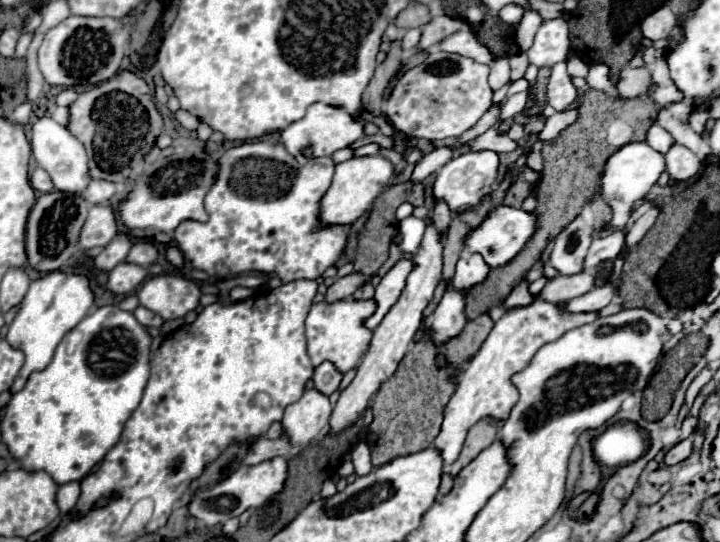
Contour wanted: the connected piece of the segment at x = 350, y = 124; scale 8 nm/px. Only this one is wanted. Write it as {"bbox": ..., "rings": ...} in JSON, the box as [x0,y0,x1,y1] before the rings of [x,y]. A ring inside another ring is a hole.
{"bbox":[281,102,365,158],"rings":[[[315,102],[313,106],[309,106],[307,114],[301,120],[297,120],[297,122],[289,124],[285,130],[281,130],[281,142],[285,144],[289,154],[293,154],[297,158],[305,158],[301,154],[301,150],[305,146],[311,146],[313,156],[331,156],[335,150],[351,146],[355,140],[359,140],[365,134],[363,126],[365,126],[363,118],[353,118],[341,106],[331,106],[331,104],[325,104],[325,102]]]}

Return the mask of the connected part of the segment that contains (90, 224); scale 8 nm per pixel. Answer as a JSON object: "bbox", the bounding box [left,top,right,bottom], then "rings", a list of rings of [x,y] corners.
{"bbox":[79,204,117,250],"rings":[[[97,204],[89,208],[89,218],[81,230],[79,246],[89,250],[105,246],[117,236],[117,216],[111,204]]]}

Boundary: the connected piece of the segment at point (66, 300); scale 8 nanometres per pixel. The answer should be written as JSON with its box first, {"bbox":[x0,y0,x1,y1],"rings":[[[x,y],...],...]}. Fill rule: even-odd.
{"bbox":[7,270,95,394],"rings":[[[55,270],[31,280],[29,290],[19,304],[19,312],[15,314],[7,332],[7,342],[11,344],[11,348],[17,348],[25,354],[25,364],[21,366],[11,386],[13,394],[21,390],[21,386],[25,386],[25,378],[29,378],[33,370],[41,370],[41,366],[49,364],[49,358],[53,358],[53,350],[57,348],[57,342],[61,342],[61,338],[73,326],[77,326],[77,322],[81,322],[81,318],[85,318],[93,302],[95,302],[95,294],[91,290],[89,278],[83,274],[63,274]]]}

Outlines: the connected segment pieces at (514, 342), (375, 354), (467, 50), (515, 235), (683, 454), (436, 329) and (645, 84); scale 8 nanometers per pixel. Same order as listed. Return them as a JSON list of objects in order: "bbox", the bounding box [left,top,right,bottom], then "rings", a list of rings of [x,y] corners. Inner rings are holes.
[{"bbox":[435,296,599,464],"rings":[[[533,296],[533,302],[527,306],[505,308],[487,340],[481,344],[479,352],[465,362],[459,386],[445,408],[445,422],[441,426],[441,434],[435,438],[435,448],[441,450],[445,464],[457,460],[457,454],[461,452],[469,426],[473,426],[481,418],[495,418],[495,420],[509,418],[513,406],[519,400],[519,390],[511,382],[511,376],[521,372],[541,346],[561,338],[571,328],[593,322],[595,318],[599,318],[599,312],[583,312],[583,314],[561,312],[555,304],[543,300],[541,296]]]},{"bbox":[329,224,443,434],"rings":[[[427,224],[423,242],[421,242],[417,254],[413,256],[413,258],[417,258],[417,266],[415,266],[413,274],[409,274],[407,286],[405,286],[405,290],[403,290],[397,306],[393,306],[393,310],[389,310],[389,314],[383,318],[383,322],[375,328],[373,342],[371,342],[367,354],[363,356],[363,360],[361,360],[361,364],[357,368],[357,376],[341,392],[337,404],[335,404],[333,412],[331,412],[331,418],[329,418],[329,432],[331,434],[339,434],[339,432],[347,430],[351,424],[355,424],[363,416],[363,412],[367,410],[367,406],[371,402],[371,396],[397,370],[397,364],[405,356],[405,352],[407,352],[407,348],[409,348],[415,332],[421,326],[423,310],[431,302],[433,292],[435,292],[435,286],[441,280],[441,250],[443,250],[443,244],[441,244],[439,232],[435,230],[435,226],[429,226]]]},{"bbox":[437,28,495,64],"rings":[[[463,28],[463,30],[447,36],[445,40],[441,40],[437,44],[437,48],[445,50],[445,52],[455,52],[455,54],[473,58],[481,64],[491,64],[495,60],[495,54],[487,46],[483,46],[469,28]]]},{"bbox":[465,204,537,268],"rings":[[[501,204],[495,212],[491,212],[485,218],[485,222],[479,228],[475,228],[473,232],[469,232],[465,248],[469,252],[479,252],[491,268],[503,266],[505,262],[509,262],[511,258],[515,258],[521,252],[521,248],[525,246],[525,242],[533,236],[535,222],[537,222],[535,214],[527,214],[527,212],[519,210],[519,208],[511,208],[511,206],[503,206]]]},{"bbox":[665,438,693,466],"rings":[[[687,438],[687,440],[679,442],[677,446],[673,446],[673,448],[667,452],[667,456],[665,456],[665,464],[667,464],[667,466],[679,464],[679,462],[687,460],[687,458],[691,456],[691,452],[693,452],[693,440]]]},{"bbox":[431,290,467,346],"rings":[[[447,290],[443,300],[433,312],[431,340],[435,346],[449,342],[451,338],[457,338],[463,332],[467,324],[467,316],[463,308],[465,308],[465,296],[457,290]]]},{"bbox":[617,68,651,98],"rings":[[[629,68],[621,70],[621,78],[617,82],[617,90],[621,98],[637,98],[649,92],[651,72],[647,68]]]}]

